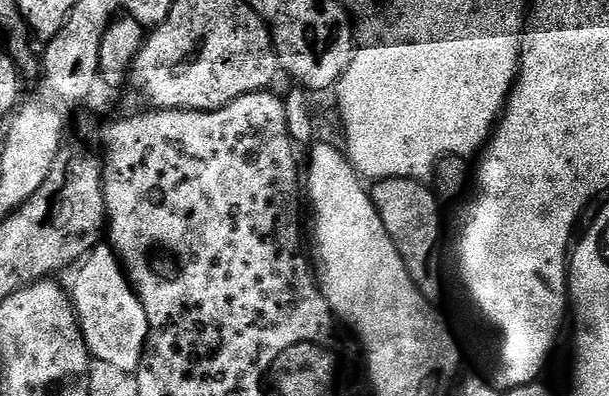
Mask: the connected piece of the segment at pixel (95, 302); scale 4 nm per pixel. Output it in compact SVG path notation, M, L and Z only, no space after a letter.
M107 244L94 246L84 261L76 267L75 273L77 275L73 278L71 303L73 312L77 316L77 325L81 327L81 334L85 338L85 347L93 358L115 364L116 368L130 372L136 371L140 364L141 353L145 348L145 342L148 340L148 320L112 248Z

